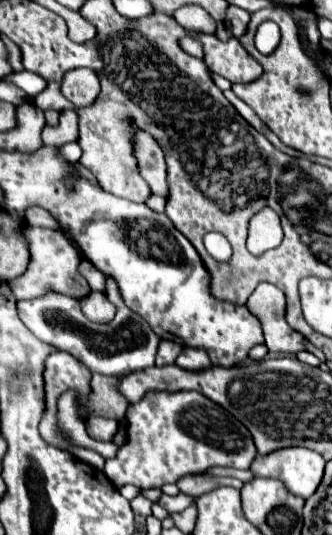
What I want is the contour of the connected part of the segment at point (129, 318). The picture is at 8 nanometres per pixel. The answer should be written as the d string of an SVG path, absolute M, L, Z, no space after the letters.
M106 277L105 295L116 304L116 316L108 324L90 322L82 314L76 298L56 294L54 290L48 290L40 298L20 300L18 316L36 338L56 346L58 350L70 352L74 358L84 362L92 372L96 370L102 374L130 374L136 370L150 368L154 364L160 338L152 332L152 328L148 326L148 322L144 322L144 318L140 318L138 314L132 314L132 310L124 306L116 280L112 277Z

